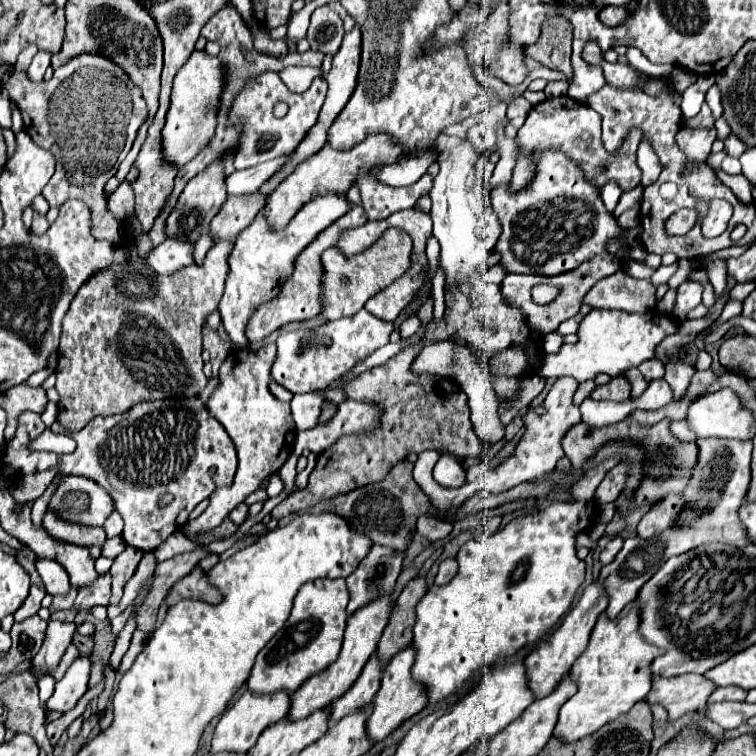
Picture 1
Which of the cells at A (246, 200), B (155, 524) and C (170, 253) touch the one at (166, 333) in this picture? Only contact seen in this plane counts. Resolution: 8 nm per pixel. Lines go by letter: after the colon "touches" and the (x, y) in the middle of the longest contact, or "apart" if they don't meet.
A: touches (224, 239)
B: touches (129, 409)
C: touches (168, 273)

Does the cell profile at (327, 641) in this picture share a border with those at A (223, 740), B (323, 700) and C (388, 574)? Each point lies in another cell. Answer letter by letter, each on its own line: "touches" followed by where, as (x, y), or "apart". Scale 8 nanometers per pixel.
A: touches (268, 693)
B: touches (331, 663)
C: touches (349, 597)

